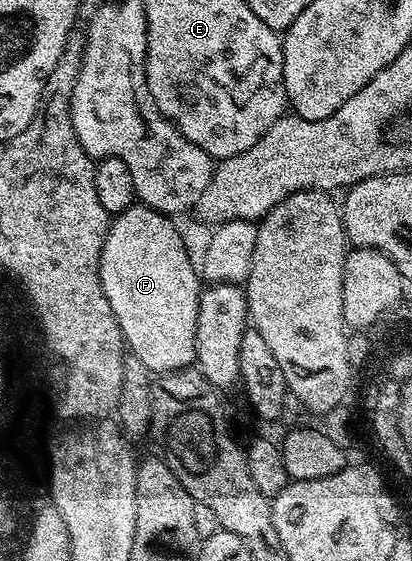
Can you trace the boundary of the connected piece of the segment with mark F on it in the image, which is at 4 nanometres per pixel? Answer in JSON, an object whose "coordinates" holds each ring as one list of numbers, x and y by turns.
{"coordinates":[[141,204,129,206,125,212,117,215,111,221,110,231,106,234,104,248,100,256,100,284,104,288,104,296,108,296,108,304,112,304,112,312,118,321,118,327,122,330,122,337,129,353,140,360,155,375,171,374,174,370,184,370,193,367,196,362,195,354,197,352,197,314,200,285,200,274,196,269,196,262,190,259,190,254,186,251,186,242,182,239,182,234,173,226,171,219,167,215,156,212,152,208]]}

